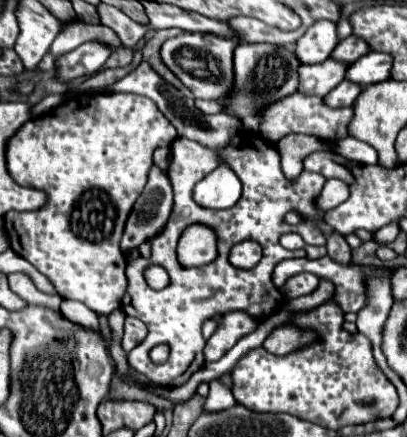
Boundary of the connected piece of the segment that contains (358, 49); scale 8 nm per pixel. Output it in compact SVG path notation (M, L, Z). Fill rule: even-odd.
M350 35L348 39L340 41L340 45L332 51L332 57L344 63L354 63L356 59L360 59L362 55L366 55L370 51L370 47L366 47L364 39L358 39L356 35Z

